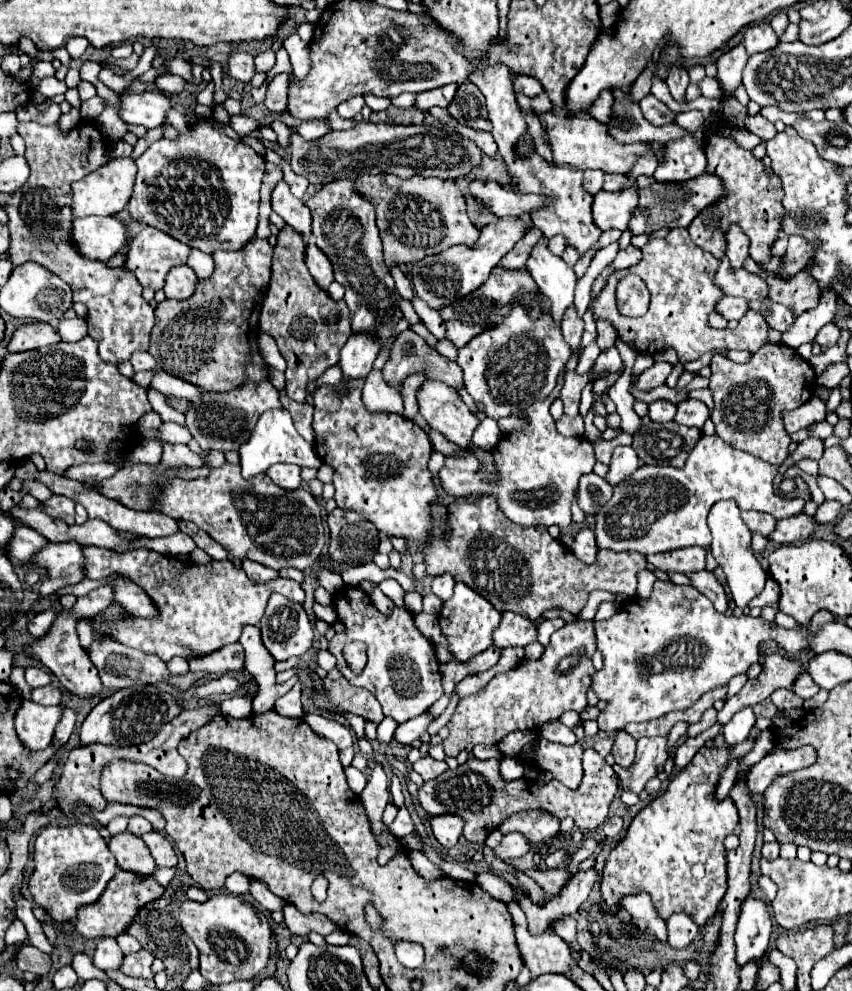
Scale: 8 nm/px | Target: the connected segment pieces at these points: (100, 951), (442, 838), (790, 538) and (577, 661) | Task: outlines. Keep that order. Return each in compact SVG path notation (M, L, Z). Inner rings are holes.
M100 938L96 952L94 952L94 966L100 970L118 970L122 966L124 954L120 950L120 946L116 944L114 938Z
M440 814L432 818L432 832L444 848L456 846L458 838L462 836L462 830L464 830L464 820L460 816Z
M798 514L786 520L778 520L776 530L768 536L774 544L802 544L812 538L812 534L820 528L820 524L814 520L814 516Z
M576 620L562 626L552 634L552 642L538 660L522 660L516 668L496 674L478 694L460 700L448 722L450 736L442 742L446 756L456 758L468 744L498 744L514 730L538 732L544 724L558 720L566 710L584 712L588 706L586 694L596 672L592 666L596 652L594 632L594 620Z

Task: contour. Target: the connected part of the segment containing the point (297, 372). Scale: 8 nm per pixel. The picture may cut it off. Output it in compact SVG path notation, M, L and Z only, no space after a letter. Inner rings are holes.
M286 224L278 232L274 262L272 262L270 292L266 294L262 316L260 316L260 330L274 336L288 364L286 390L290 390L288 394L294 400L304 400L306 384L310 380L320 378L326 368L338 364L338 352L342 350L342 346L352 334L346 302L332 300L330 294L316 284L316 280L306 268L304 252L306 252L306 244L302 240L302 234ZM310 344L312 348L316 346L316 350L310 352Z

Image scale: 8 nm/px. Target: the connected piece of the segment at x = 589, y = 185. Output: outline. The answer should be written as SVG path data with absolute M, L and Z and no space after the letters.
M584 170L584 176L586 176L586 190L588 192L600 192L602 190L602 184L604 184L604 172L602 170Z

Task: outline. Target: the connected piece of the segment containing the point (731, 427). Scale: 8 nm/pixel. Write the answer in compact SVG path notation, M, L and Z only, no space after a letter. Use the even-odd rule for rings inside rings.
M770 344L770 346L762 346L748 364L738 364L732 362L726 356L714 354L712 362L712 376L710 376L710 390L714 394L714 408L712 408L712 422L716 424L716 434L730 446L750 452L756 458L762 458L774 466L782 466L786 462L786 458L790 456L790 434L784 428L784 420L782 414L784 410L794 410L802 404L806 404L816 390L816 374L812 370L812 366L794 350L788 348L784 344Z

